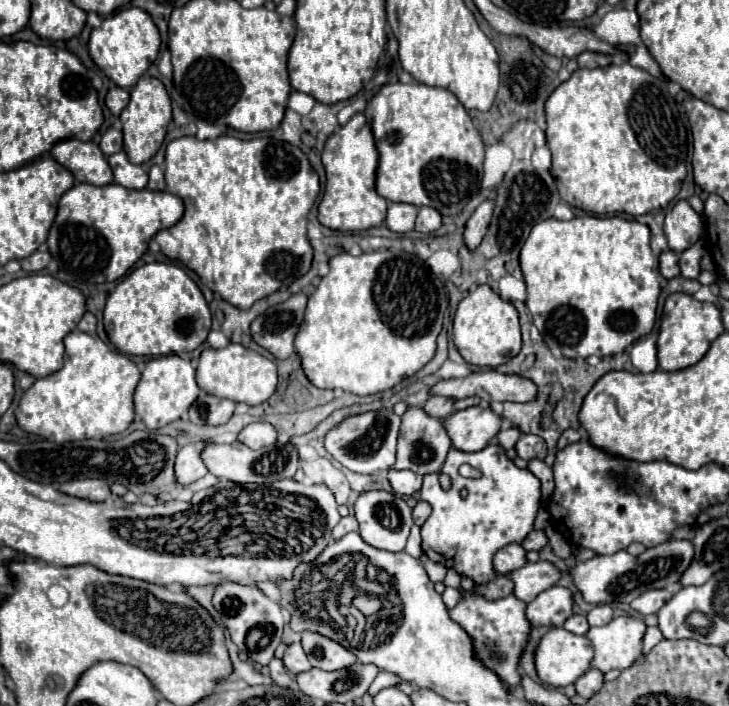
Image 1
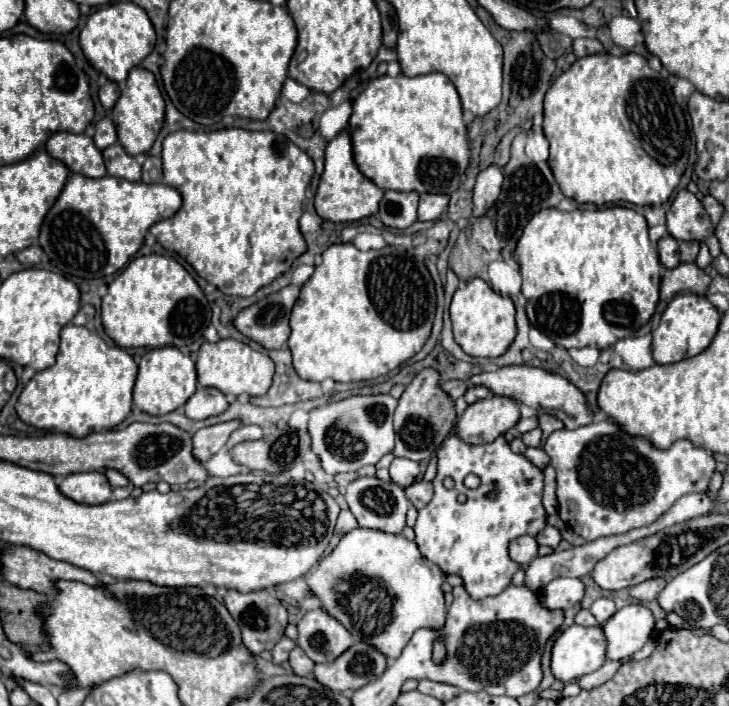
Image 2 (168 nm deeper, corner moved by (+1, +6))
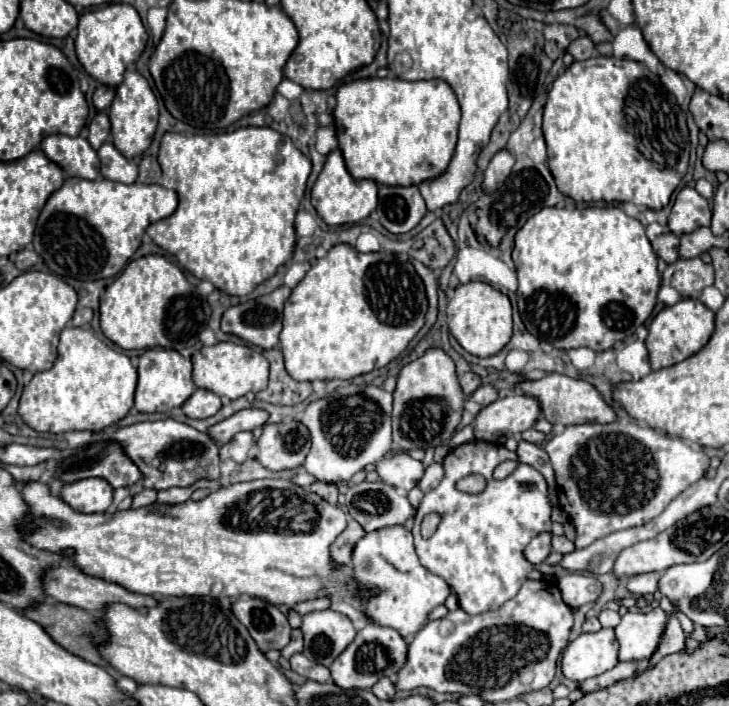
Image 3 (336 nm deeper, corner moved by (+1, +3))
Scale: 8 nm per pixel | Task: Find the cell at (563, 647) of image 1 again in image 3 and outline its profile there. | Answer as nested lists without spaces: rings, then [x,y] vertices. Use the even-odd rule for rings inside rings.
[[[614,629],[582,633],[562,653],[562,671],[572,681],[586,681],[618,665],[618,641]]]

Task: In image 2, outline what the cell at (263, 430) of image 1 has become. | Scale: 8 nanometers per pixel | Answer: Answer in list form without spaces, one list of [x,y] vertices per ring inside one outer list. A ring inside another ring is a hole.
[[[244,424],[240,426],[238,430],[232,432],[230,440],[228,440],[228,448],[240,444],[240,442],[248,442],[248,440],[260,440],[264,434],[262,434],[262,428],[256,426],[256,424]]]

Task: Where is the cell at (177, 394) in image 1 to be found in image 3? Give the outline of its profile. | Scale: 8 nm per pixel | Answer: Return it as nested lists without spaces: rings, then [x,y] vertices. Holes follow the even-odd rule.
[[[148,349],[140,355],[138,363],[138,387],[134,395],[134,407],[140,413],[168,413],[180,407],[196,389],[192,379],[192,361],[182,357],[174,349]]]

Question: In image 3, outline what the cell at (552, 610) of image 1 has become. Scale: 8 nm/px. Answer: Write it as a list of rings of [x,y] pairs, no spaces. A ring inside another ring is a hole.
[[[566,573],[558,579],[558,589],[562,593],[562,599],[570,607],[582,607],[586,603],[592,603],[602,593],[602,583],[594,575],[584,573]]]

